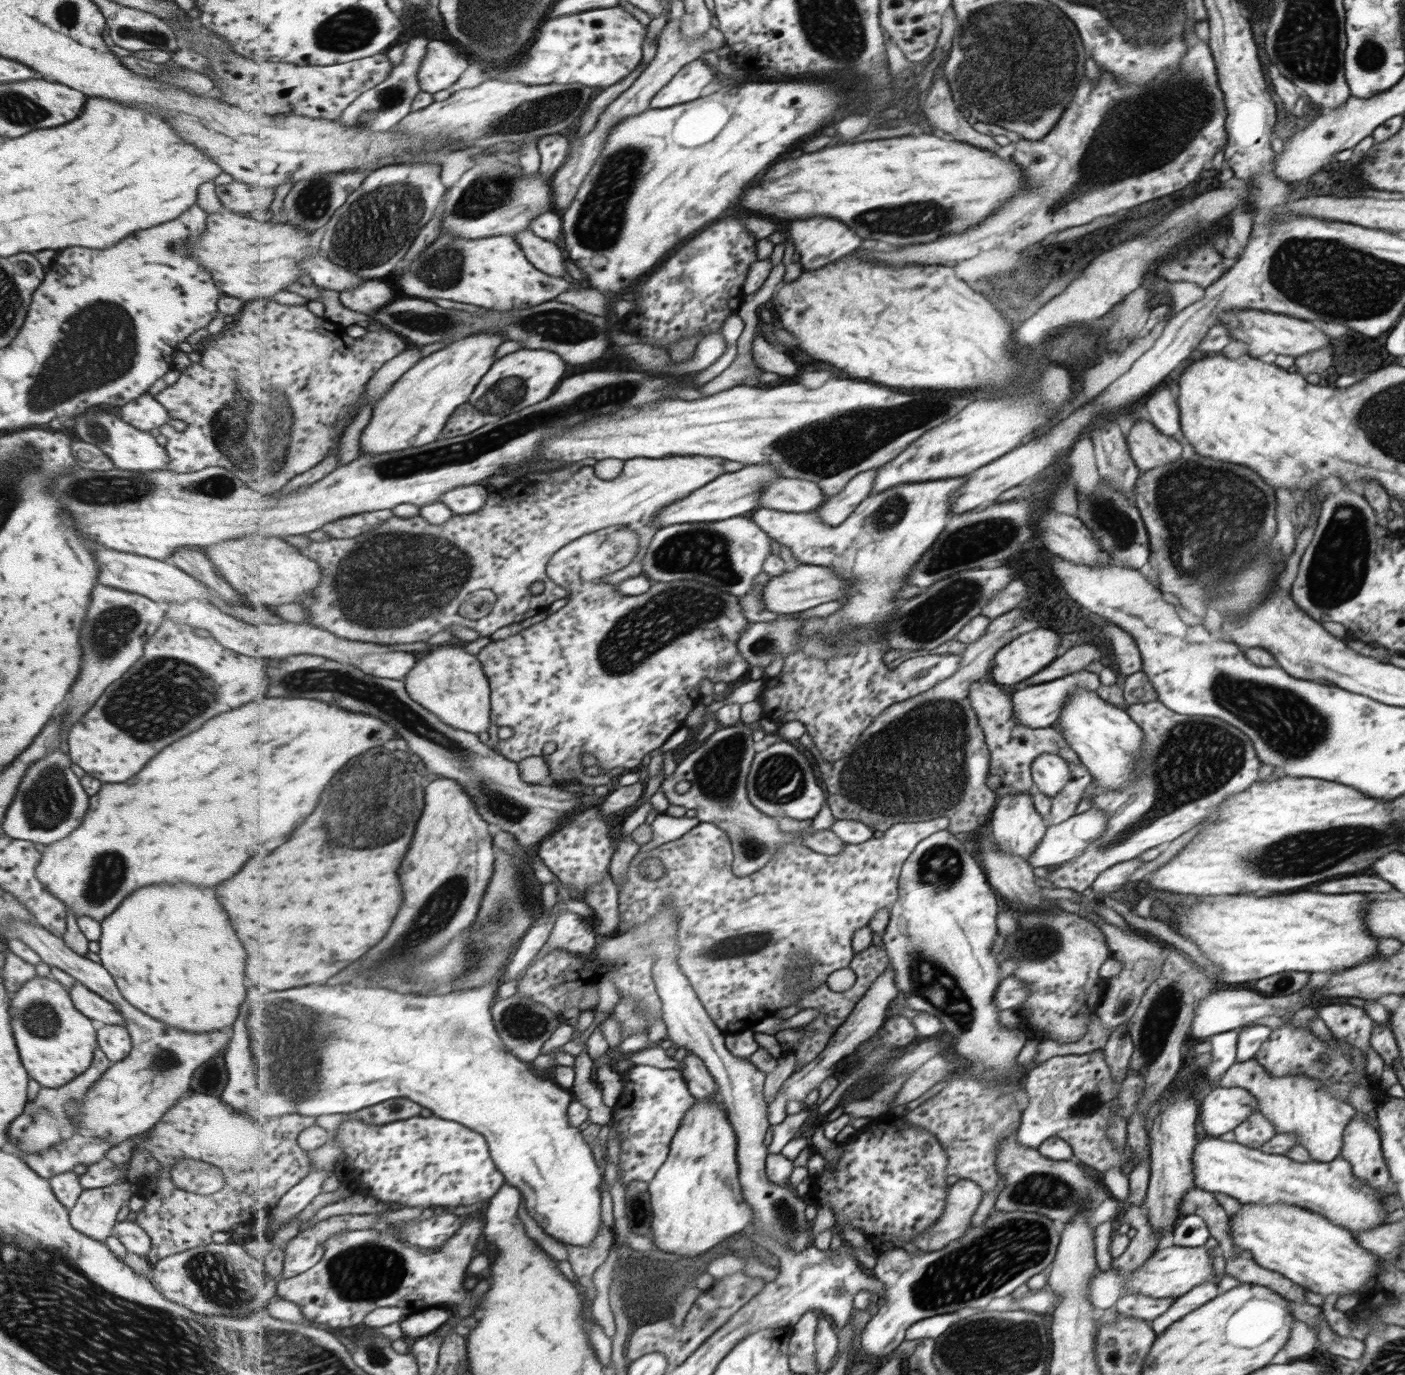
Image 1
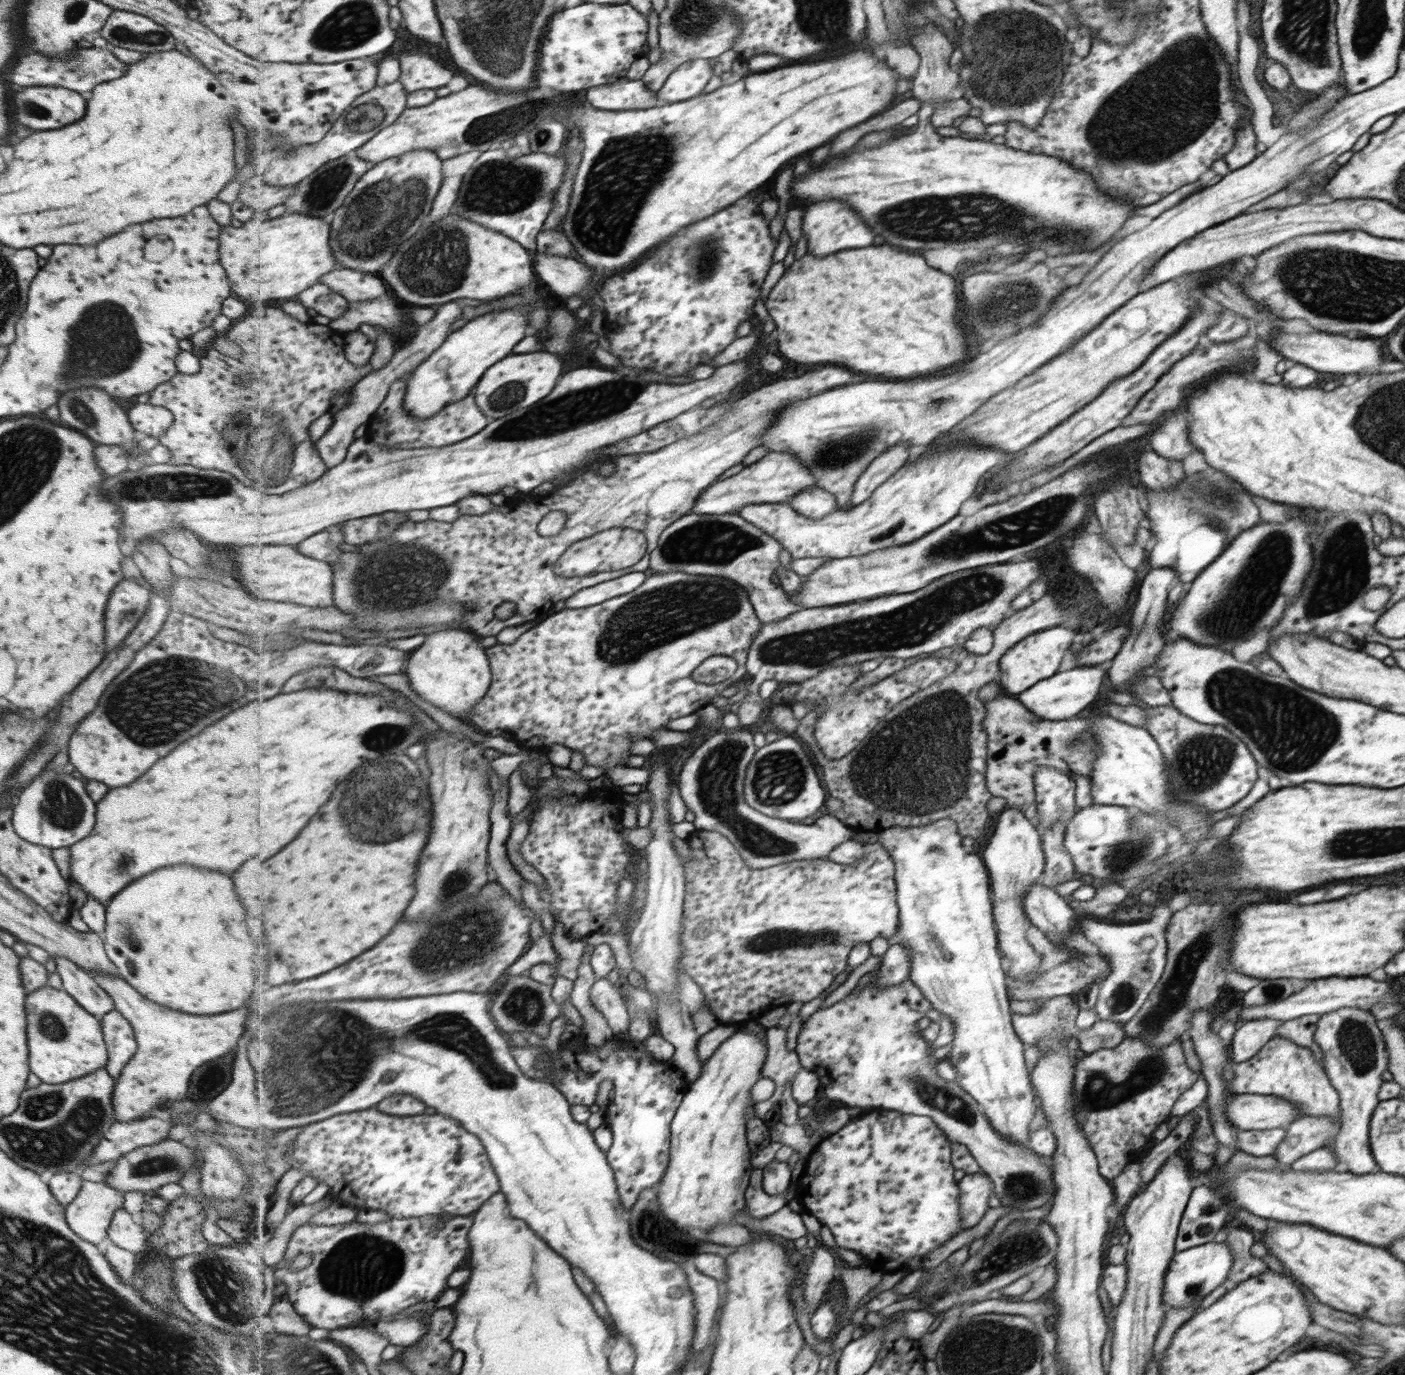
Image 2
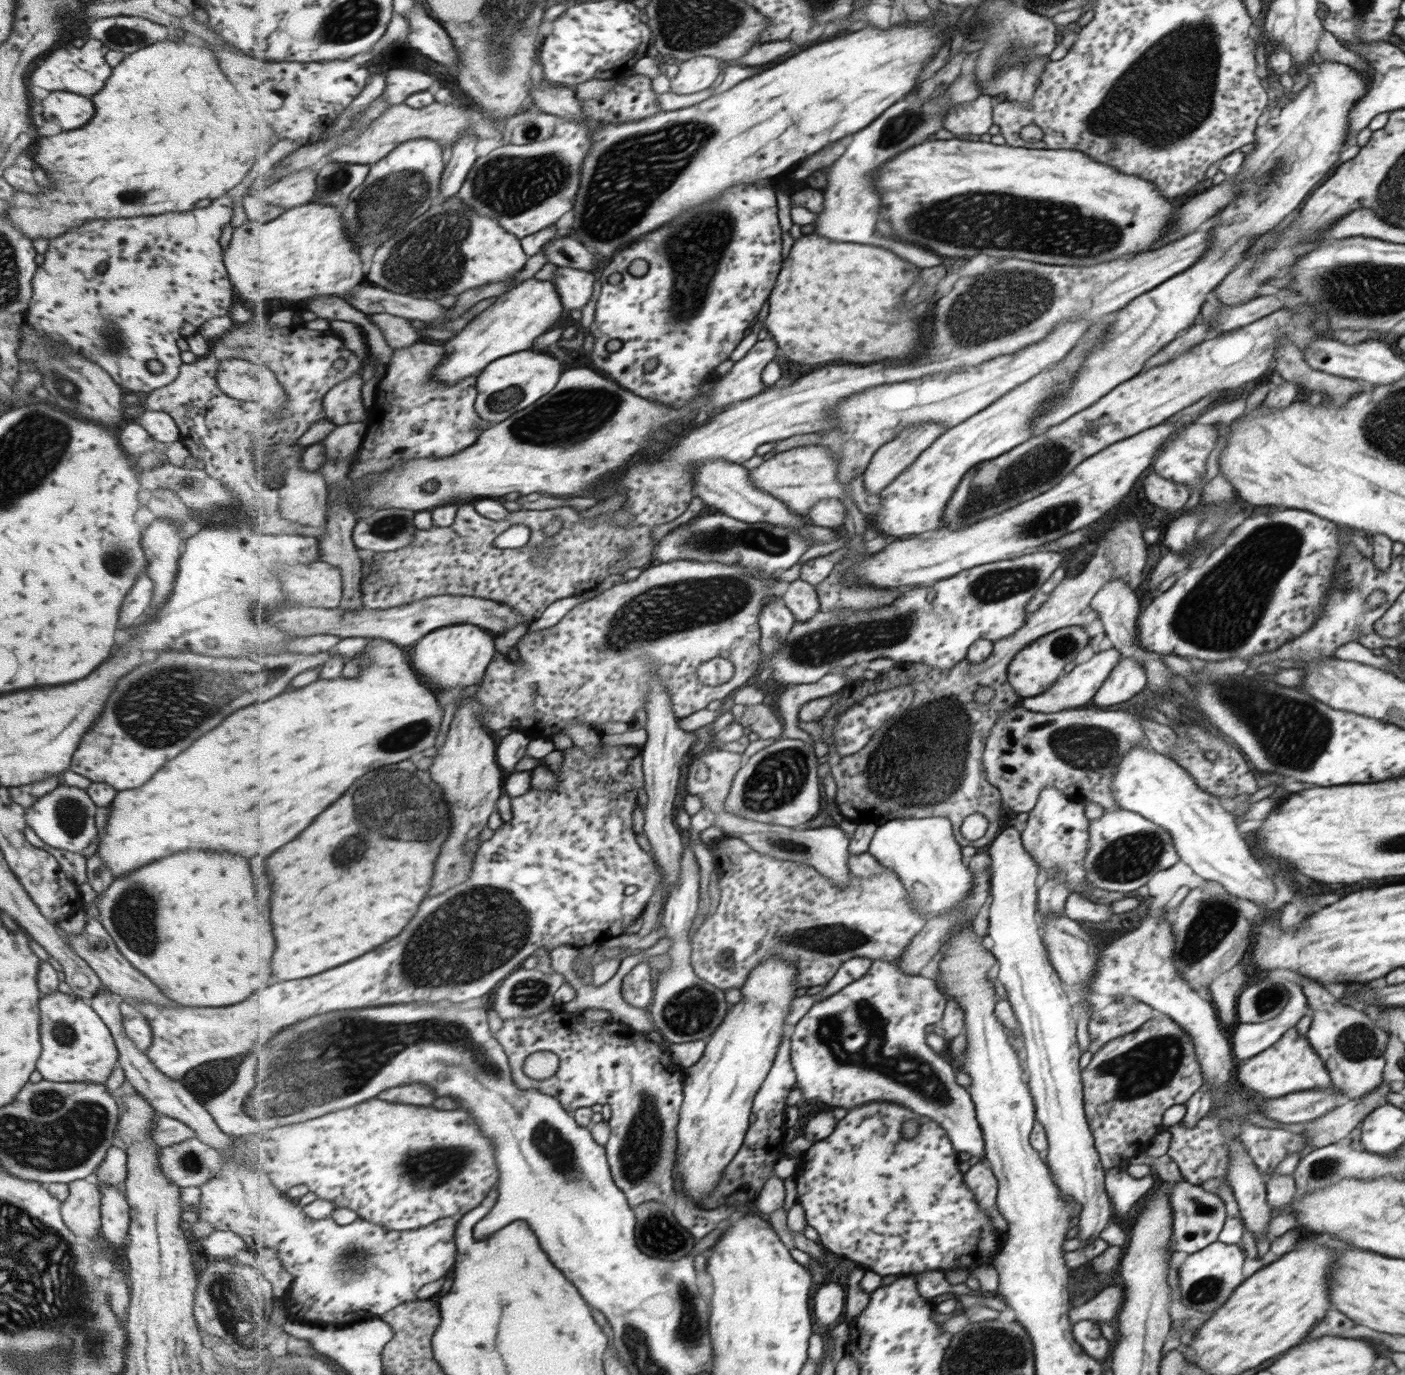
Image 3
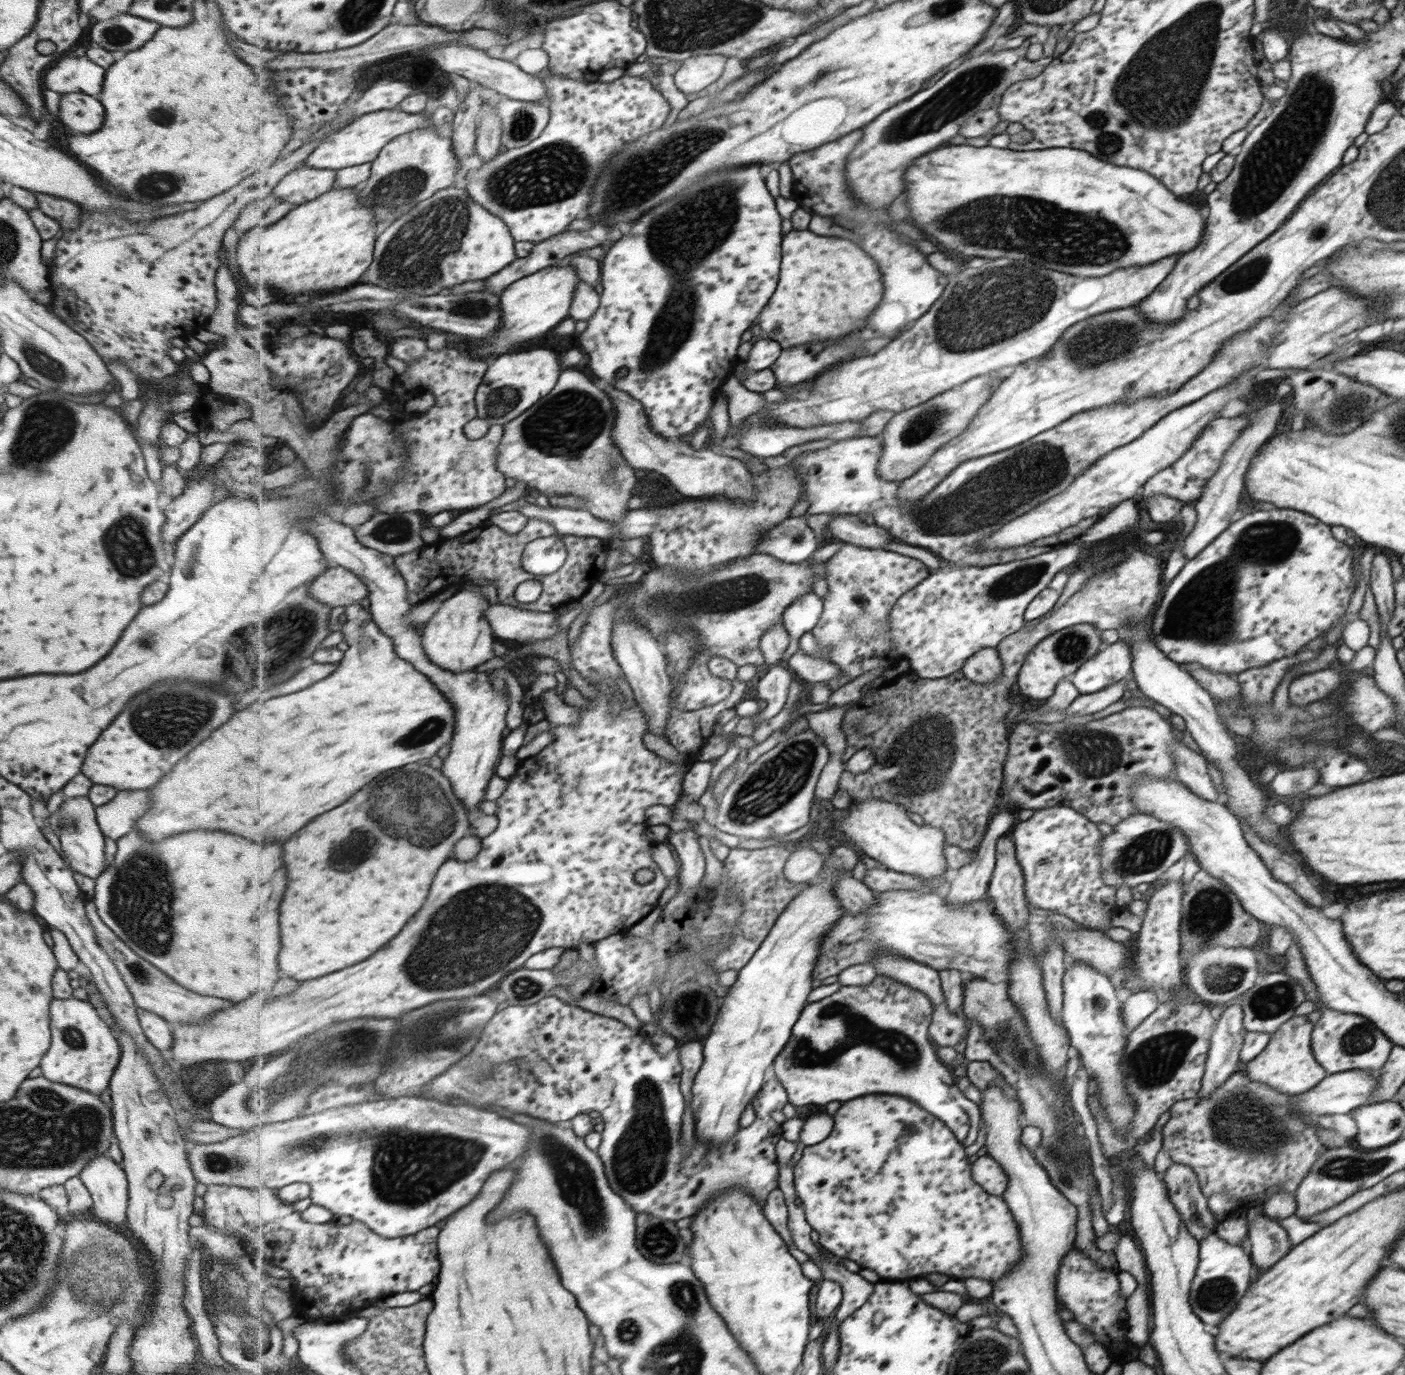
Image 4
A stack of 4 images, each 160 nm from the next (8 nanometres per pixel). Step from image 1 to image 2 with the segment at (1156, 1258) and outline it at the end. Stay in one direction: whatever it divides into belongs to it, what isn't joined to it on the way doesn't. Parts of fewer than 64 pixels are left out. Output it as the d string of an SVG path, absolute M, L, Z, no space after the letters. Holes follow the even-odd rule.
M1210 1241L1182 1252L1175 1252L1163 1283L1163 1301L1167 1302L1169 1308L1187 1307L1193 1301L1201 1301L1211 1290L1223 1284L1232 1267L1233 1257L1224 1243L1216 1244Z

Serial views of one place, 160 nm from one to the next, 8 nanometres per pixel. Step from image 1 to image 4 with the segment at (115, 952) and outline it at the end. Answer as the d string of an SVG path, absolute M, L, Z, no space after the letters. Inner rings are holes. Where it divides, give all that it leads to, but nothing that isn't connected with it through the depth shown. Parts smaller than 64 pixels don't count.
M131 829L127 834L115 841L116 851L109 865L95 879L92 898L98 917L115 936L119 937L137 956L150 962L161 973L173 979L188 991L208 997L223 998L234 1003L249 999L253 990L272 990L279 980L279 952L281 952L281 932L279 932L279 906L287 890L287 868L283 862L283 844L281 842L249 842L241 836L231 836L225 832L183 832L175 836L167 836L165 840L149 842L139 831Z

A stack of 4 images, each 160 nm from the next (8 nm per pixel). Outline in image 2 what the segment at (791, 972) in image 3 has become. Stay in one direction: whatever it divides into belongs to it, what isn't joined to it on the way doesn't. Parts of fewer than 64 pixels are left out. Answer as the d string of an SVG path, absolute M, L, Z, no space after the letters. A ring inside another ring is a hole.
M737 1024L737 1027L739 1029L736 1030L734 1036L720 1044L715 1054L705 1062L702 1073L692 1082L690 1091L687 1092L678 1108L672 1123L670 1166L657 1186L660 1205L670 1222L689 1236L696 1234L702 1237L720 1224L737 1223L757 1234L779 1235L795 1242L807 1236L807 1228L803 1224L800 1213L795 1212L788 1204L761 1219L749 1217L747 1210L739 1213L739 1210L745 1206L743 1194L745 1194L745 1188L749 1186L750 1172L753 1170L751 1165L753 1152L749 1149L749 1142L747 1142L747 1120L749 1108L752 1106L751 1088L762 1078L762 1070L766 1066L770 1048L767 1044L767 1035L761 1038L757 1036L757 1032L747 1032L741 1029L743 1024Z

